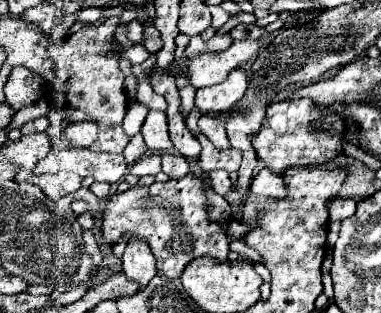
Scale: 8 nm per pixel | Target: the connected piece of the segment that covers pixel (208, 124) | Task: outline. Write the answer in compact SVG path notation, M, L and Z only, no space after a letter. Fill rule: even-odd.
M201 115L197 125L199 125L201 133L207 135L209 141L211 141L215 147L219 147L219 149L227 149L227 147L229 147L229 137L225 135L225 125L223 125L219 119Z

